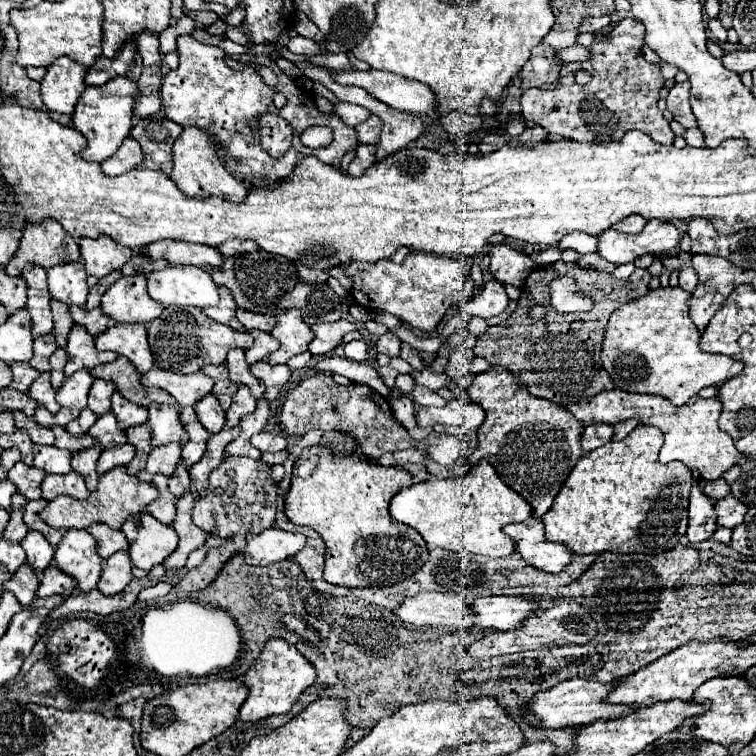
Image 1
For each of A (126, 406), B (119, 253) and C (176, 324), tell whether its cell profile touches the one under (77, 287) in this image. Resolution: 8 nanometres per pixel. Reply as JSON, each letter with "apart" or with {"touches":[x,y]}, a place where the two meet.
{"A":"apart","B":{"touches":[84,266]},"C":"apart"}

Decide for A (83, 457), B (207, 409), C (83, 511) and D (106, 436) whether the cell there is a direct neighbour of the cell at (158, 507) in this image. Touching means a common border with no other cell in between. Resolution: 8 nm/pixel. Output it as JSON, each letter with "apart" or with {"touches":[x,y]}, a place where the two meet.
{"A":"apart","B":"apart","C":{"touches":[155,498]},"D":"apart"}

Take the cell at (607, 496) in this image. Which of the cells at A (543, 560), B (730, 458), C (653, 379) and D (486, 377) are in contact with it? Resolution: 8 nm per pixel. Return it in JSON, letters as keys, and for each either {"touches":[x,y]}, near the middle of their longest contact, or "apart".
{"A":{"touches":[553,540]},"B":{"touches":[662,445]},"C":"apart","D":{"touches":[562,485]}}

